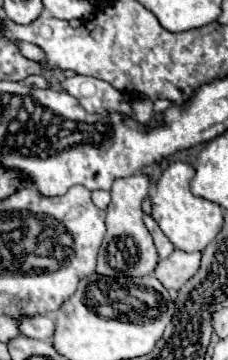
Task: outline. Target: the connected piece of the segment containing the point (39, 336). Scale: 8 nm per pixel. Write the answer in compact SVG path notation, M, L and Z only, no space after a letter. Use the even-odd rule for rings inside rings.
M30 316L26 318L26 322L22 322L20 332L26 334L28 338L36 338L36 340L48 340L54 336L54 318L52 316Z

